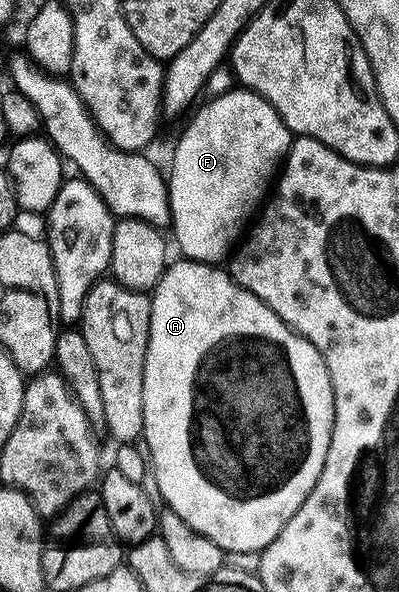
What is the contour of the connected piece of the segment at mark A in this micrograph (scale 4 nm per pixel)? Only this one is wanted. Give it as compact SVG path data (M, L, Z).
M185 259L179 262L179 265L171 264L167 268L162 282L152 293L152 331L144 371L144 445L152 462L152 481L158 484L158 493L166 500L165 508L169 512L180 515L188 527L212 539L212 543L219 545L227 555L261 554L278 538L280 531L284 531L296 511L304 507L324 471L334 434L332 379L320 351L316 351L306 337L288 328L264 302L256 299L256 295L241 289L225 268L199 265L196 261Z

